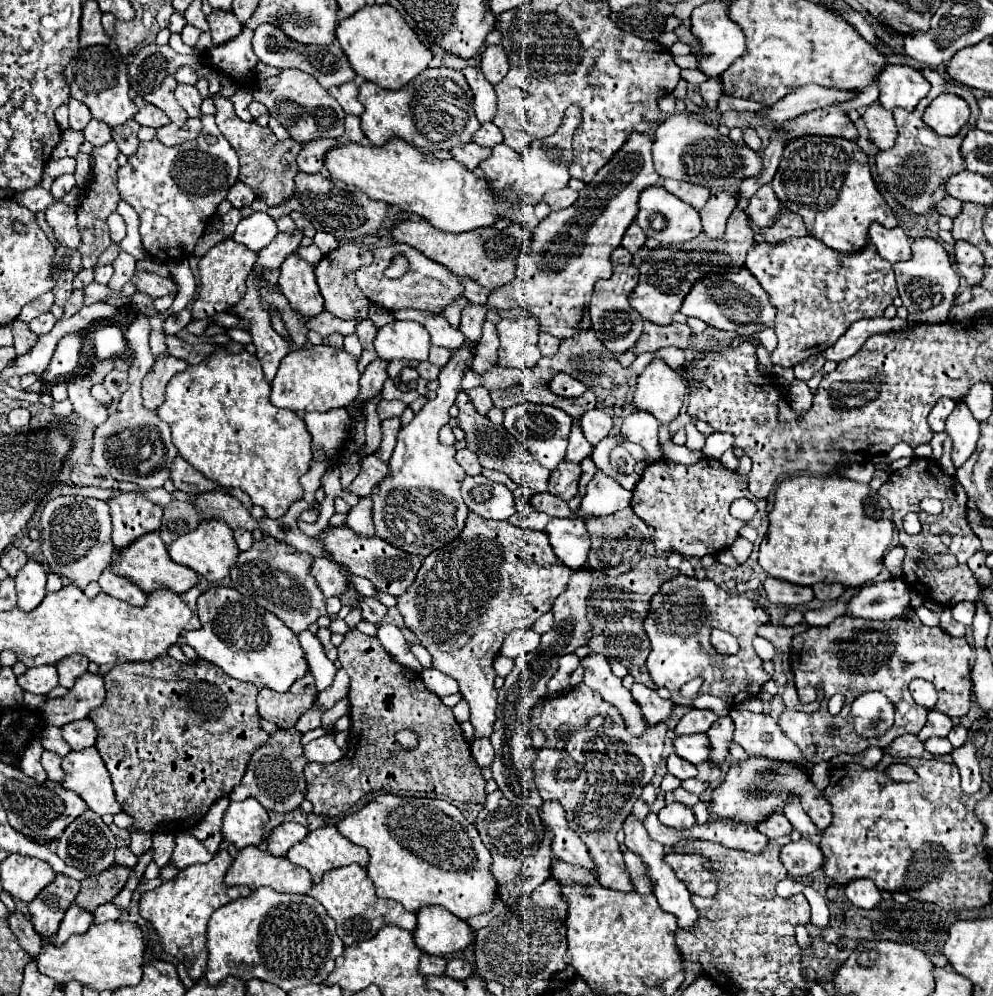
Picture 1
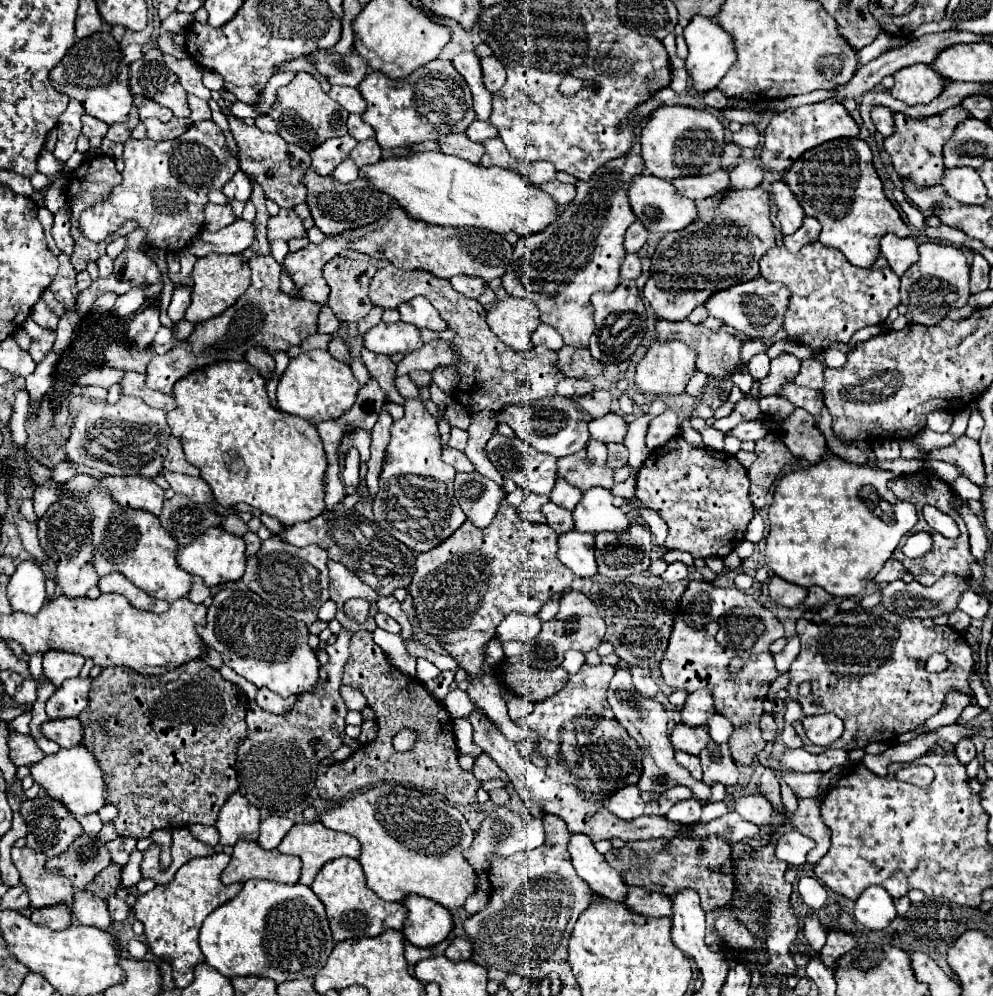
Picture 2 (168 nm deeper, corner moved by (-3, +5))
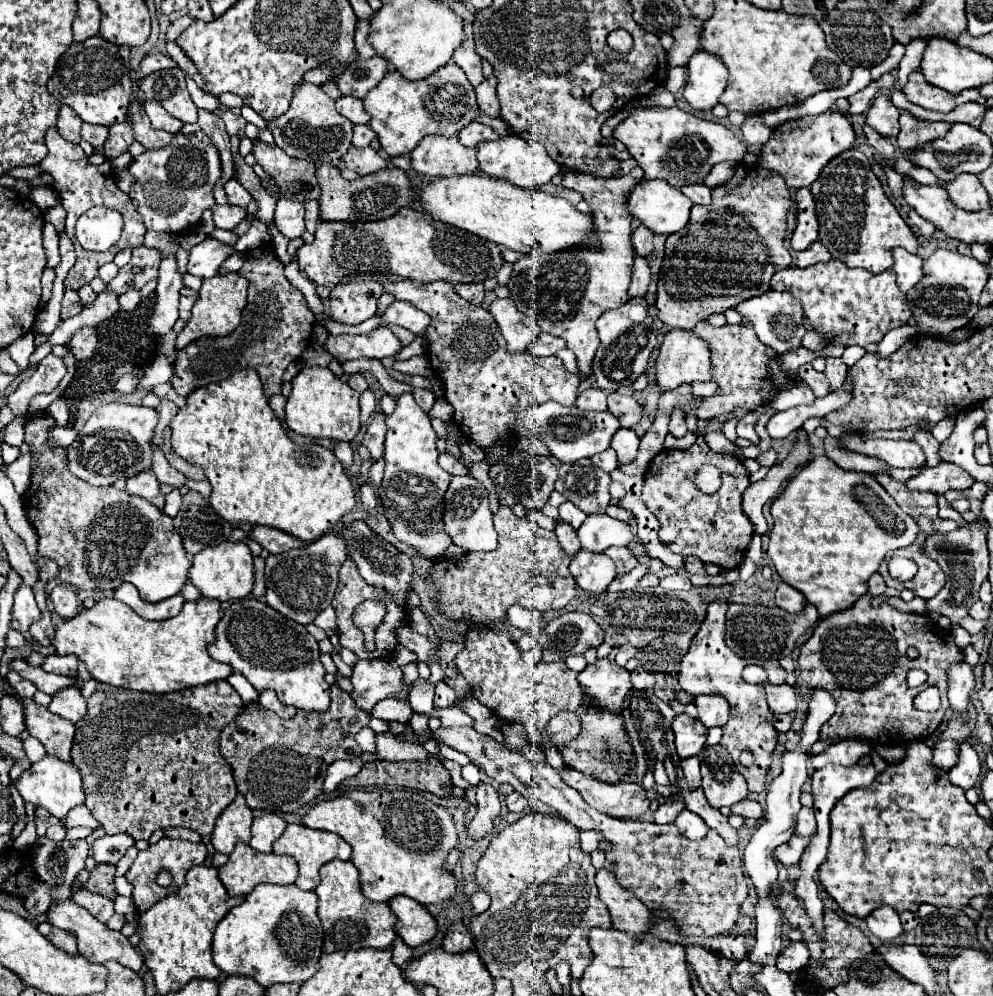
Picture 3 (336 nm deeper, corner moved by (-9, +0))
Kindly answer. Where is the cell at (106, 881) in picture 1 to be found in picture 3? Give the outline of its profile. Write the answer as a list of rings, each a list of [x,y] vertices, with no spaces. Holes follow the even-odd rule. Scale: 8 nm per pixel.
[[[96,865],[92,871],[90,871],[90,879],[86,881],[86,889],[92,891],[92,893],[98,893],[98,895],[104,895],[108,899],[114,901],[116,897],[116,889],[114,889],[114,865]]]

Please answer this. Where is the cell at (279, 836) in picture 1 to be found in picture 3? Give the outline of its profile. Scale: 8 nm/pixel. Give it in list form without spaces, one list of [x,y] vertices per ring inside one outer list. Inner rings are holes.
[[[260,815],[252,823],[252,841],[250,847],[260,853],[272,853],[272,843],[282,837],[286,829],[286,821],[278,815]]]

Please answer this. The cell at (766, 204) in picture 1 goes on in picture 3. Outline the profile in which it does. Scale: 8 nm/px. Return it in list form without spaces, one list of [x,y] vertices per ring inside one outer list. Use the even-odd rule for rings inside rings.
[[[808,187],[796,191],[796,205],[796,229],[790,237],[790,245],[794,251],[802,251],[818,239],[818,219],[814,211],[814,199]]]

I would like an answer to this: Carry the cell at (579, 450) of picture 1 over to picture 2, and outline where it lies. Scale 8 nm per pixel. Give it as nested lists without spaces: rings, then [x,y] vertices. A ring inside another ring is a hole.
[[[576,452],[566,458],[560,458],[556,464],[556,476],[568,480],[568,484],[574,484],[580,492],[586,492],[588,488],[602,486],[602,488],[612,488],[614,482],[606,480],[604,468],[594,466],[586,460],[586,452]]]

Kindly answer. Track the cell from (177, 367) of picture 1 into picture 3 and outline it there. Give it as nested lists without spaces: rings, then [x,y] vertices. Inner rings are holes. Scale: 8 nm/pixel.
[[[274,255],[250,257],[238,271],[250,281],[248,305],[242,311],[240,325],[224,337],[200,337],[186,349],[176,351],[174,377],[170,379],[172,389],[178,395],[188,395],[190,391],[226,379],[226,375],[252,367],[258,371],[264,391],[268,397],[280,393],[282,373],[290,361],[296,361],[302,351],[312,341],[314,313],[310,311],[304,295],[292,287],[284,275],[284,263]]]

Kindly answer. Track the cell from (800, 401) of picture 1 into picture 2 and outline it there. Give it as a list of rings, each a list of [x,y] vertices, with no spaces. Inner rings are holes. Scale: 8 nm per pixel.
[[[796,408],[794,414],[784,420],[782,440],[796,458],[804,458],[810,464],[816,464],[826,450],[822,432],[814,426],[814,418],[802,408]]]

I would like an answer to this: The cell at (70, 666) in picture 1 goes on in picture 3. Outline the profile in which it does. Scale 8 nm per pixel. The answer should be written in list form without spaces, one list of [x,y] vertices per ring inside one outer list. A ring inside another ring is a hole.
[[[50,655],[50,657],[46,657],[42,669],[56,673],[56,675],[64,675],[68,679],[74,679],[76,669],[78,669],[78,657],[76,655]]]

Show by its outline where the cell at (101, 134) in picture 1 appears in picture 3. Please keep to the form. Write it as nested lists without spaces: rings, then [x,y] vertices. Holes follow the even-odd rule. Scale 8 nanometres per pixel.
[[[90,123],[82,125],[82,139],[88,141],[94,149],[100,149],[104,145],[106,137],[108,137],[108,127],[98,127],[98,125],[90,125]]]

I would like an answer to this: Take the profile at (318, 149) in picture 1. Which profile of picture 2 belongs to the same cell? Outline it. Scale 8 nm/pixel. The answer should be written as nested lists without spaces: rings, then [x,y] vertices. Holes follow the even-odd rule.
[[[340,136],[340,138],[334,138],[334,140],[328,140],[324,142],[322,146],[318,146],[316,150],[310,152],[312,156],[312,168],[320,174],[320,176],[328,176],[334,172],[334,168],[346,160],[352,152],[352,148],[356,146],[358,142],[352,138],[352,136]]]

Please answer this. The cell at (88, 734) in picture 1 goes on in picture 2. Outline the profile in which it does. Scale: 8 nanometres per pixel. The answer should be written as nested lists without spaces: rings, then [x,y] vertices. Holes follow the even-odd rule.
[[[64,718],[64,720],[48,720],[40,726],[40,732],[54,740],[60,748],[74,748],[80,746],[82,738],[82,726],[78,718]]]

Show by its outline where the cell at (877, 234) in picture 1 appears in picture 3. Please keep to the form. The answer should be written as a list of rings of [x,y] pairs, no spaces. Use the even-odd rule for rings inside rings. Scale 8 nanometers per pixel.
[[[900,247],[892,249],[892,257],[894,257],[894,267],[892,269],[898,275],[896,283],[898,283],[900,291],[906,293],[922,277],[922,259],[914,253],[908,253],[906,249],[900,249]]]

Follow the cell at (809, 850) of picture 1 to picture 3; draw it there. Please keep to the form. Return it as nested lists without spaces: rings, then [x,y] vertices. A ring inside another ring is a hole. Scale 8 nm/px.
[[[794,835],[788,843],[780,845],[780,847],[774,851],[774,857],[776,857],[782,865],[798,865],[798,863],[800,863],[800,857],[802,857],[802,853],[806,851],[808,845],[810,845],[810,839]]]

